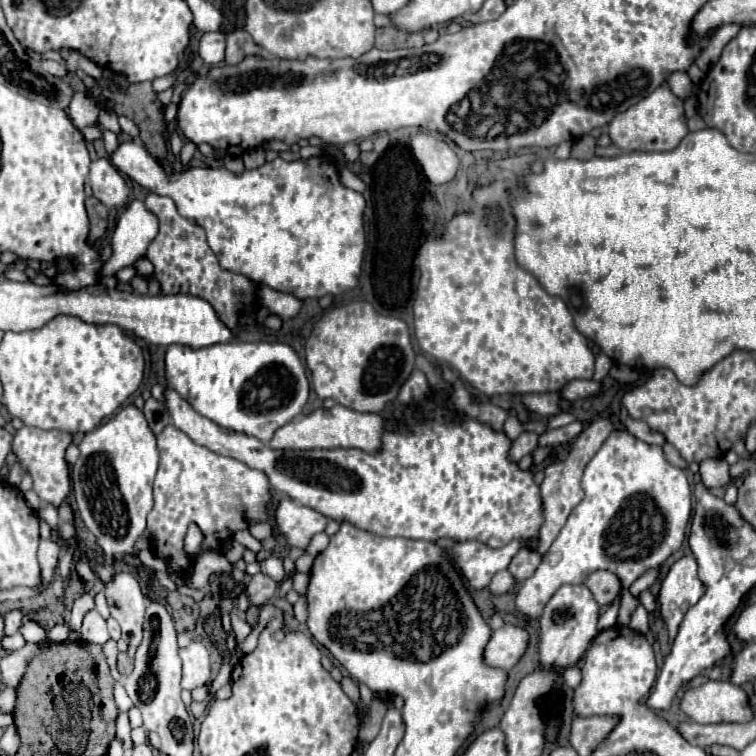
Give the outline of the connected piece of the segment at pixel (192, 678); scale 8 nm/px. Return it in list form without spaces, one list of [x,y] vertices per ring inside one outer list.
[[[192,642],[186,648],[180,648],[182,658],[182,688],[194,690],[204,686],[210,680],[210,654],[202,642]]]

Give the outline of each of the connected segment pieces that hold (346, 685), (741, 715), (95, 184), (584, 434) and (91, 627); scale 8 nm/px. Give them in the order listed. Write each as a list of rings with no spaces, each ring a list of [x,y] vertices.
[[[344,676],[342,680],[340,680],[340,684],[342,684],[342,690],[358,704],[360,702],[360,692],[358,692],[358,684],[350,678],[350,676]]]
[[[708,680],[706,684],[688,690],[680,708],[698,724],[750,722],[754,718],[748,694],[732,682]]]
[[[98,158],[90,164],[88,182],[92,186],[94,196],[106,208],[122,208],[130,198],[130,188],[124,176],[112,166],[108,158]]]
[[[598,418],[594,420],[586,430],[580,432],[580,436],[576,438],[576,442],[570,448],[570,454],[566,460],[558,462],[558,464],[548,464],[546,466],[546,478],[540,484],[540,496],[542,496],[542,516],[544,516],[544,524],[540,528],[538,534],[538,552],[544,555],[548,552],[550,544],[554,542],[554,538],[560,534],[562,526],[566,524],[566,518],[570,516],[570,512],[580,504],[580,500],[584,498],[584,490],[580,488],[580,480],[582,480],[582,472],[586,468],[586,464],[592,460],[592,456],[600,450],[600,446],[604,444],[604,440],[610,436],[610,432],[614,430],[612,422],[608,418]]]
[[[90,610],[84,616],[80,634],[82,634],[82,642],[90,642],[90,644],[100,644],[102,646],[110,640],[110,634],[106,630],[106,620],[96,610]]]

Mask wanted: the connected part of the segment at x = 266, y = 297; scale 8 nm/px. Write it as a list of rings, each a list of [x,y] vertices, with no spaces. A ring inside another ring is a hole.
[[[260,286],[258,290],[260,294],[260,302],[276,316],[280,316],[282,320],[294,318],[300,308],[302,308],[302,300],[298,300],[294,294],[284,294],[284,292],[276,292],[268,286]]]

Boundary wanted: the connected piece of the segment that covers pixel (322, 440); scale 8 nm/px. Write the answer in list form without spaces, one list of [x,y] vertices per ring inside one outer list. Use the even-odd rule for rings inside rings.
[[[336,404],[334,408],[318,408],[308,416],[300,416],[298,420],[288,422],[286,426],[274,432],[274,438],[268,442],[270,448],[280,450],[332,450],[332,448],[358,448],[362,452],[374,454],[382,448],[386,418],[382,414],[360,414],[350,408]]]

